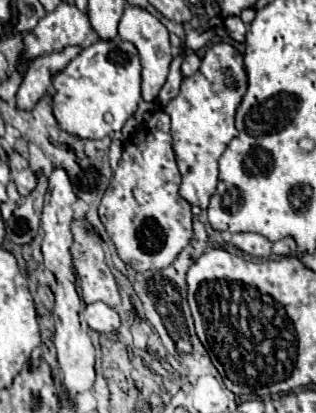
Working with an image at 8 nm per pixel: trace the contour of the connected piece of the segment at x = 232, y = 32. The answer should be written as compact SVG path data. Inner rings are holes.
M234 17L234 19L226 19L224 23L224 29L228 31L228 35L238 41L238 43L244 43L244 37L246 37L246 25L240 21L240 17Z

